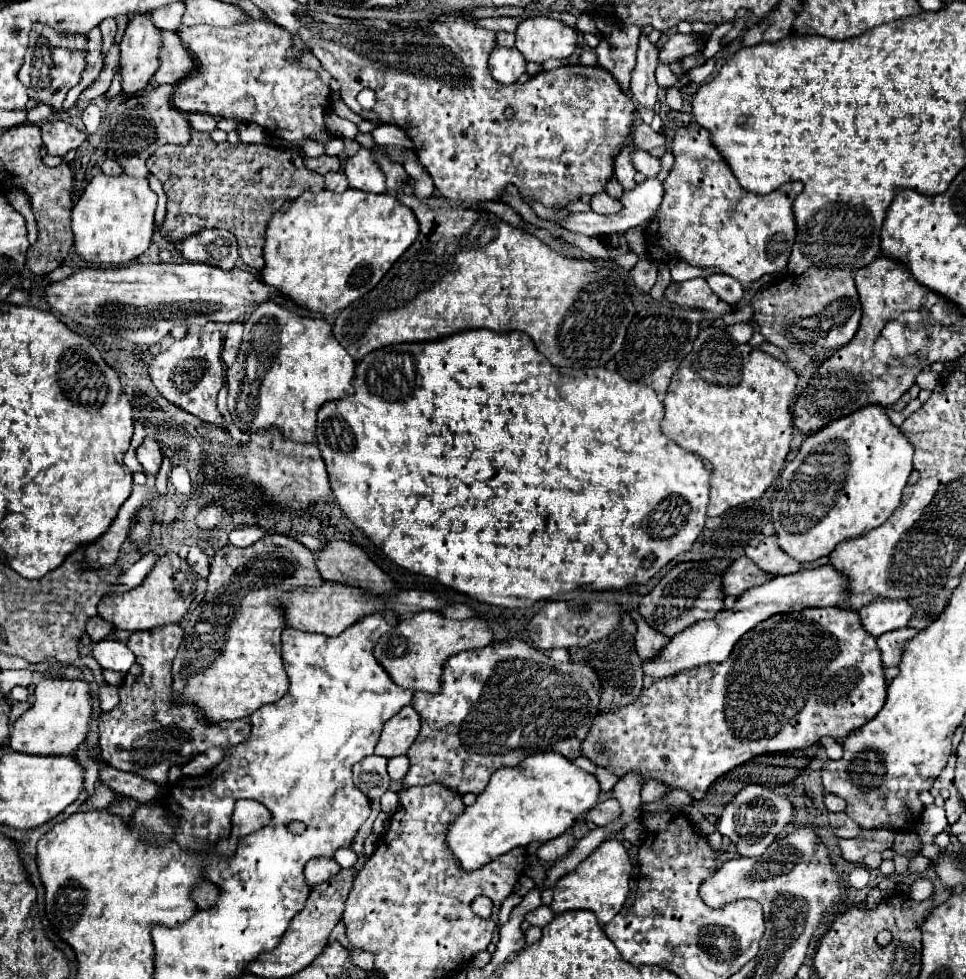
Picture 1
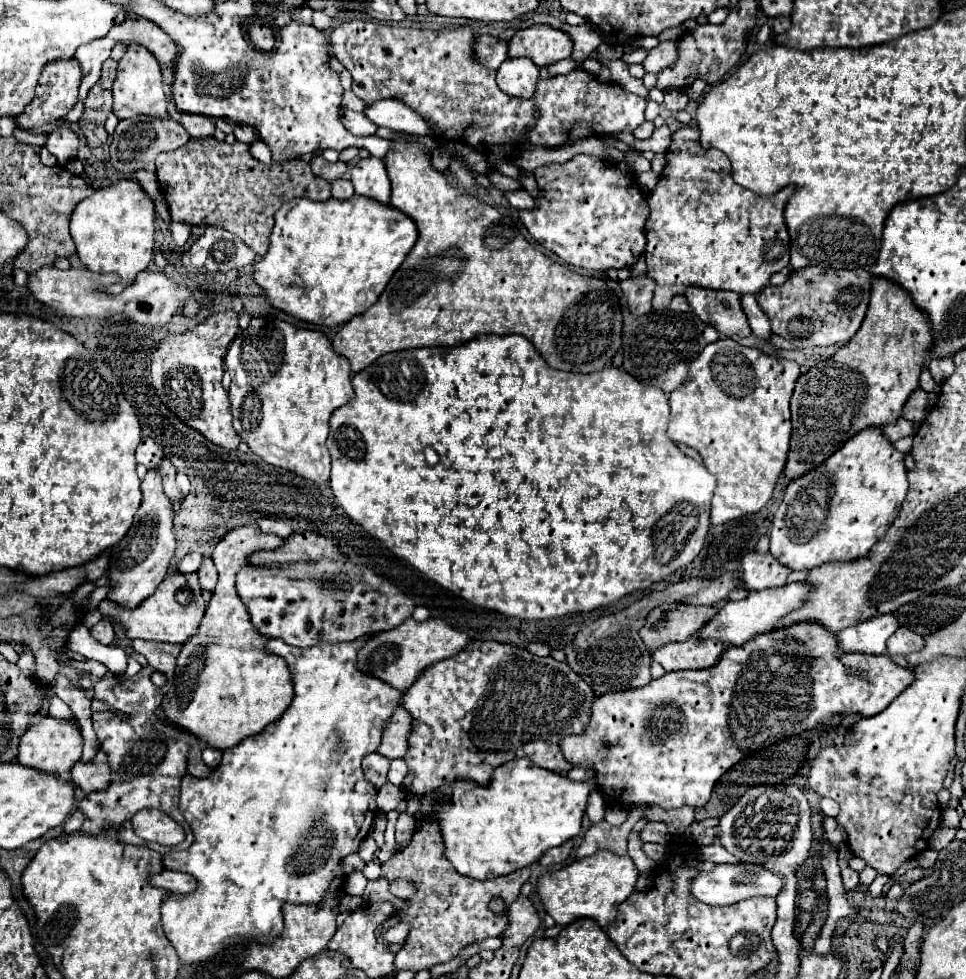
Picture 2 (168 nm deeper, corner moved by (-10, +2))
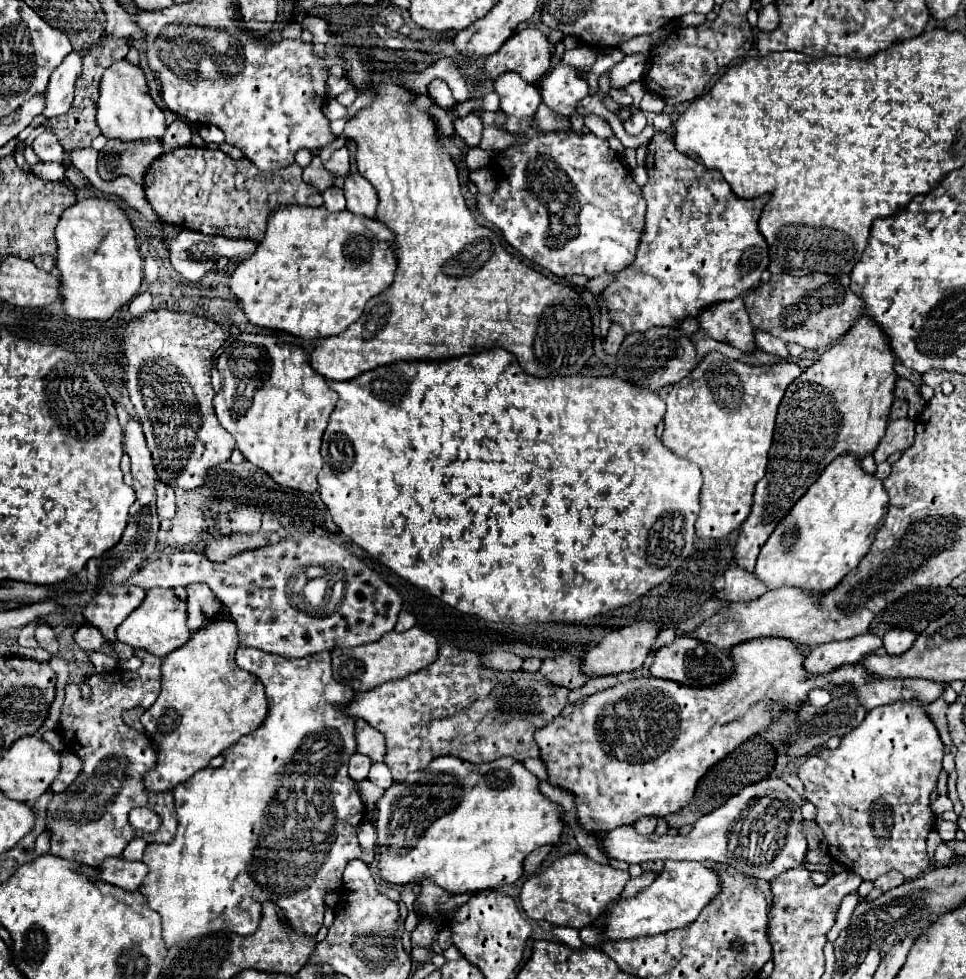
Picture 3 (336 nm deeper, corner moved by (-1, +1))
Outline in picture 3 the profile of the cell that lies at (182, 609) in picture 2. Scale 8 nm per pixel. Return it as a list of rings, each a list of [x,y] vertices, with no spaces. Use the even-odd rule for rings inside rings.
[[[153,588],[147,592],[143,604],[135,608],[123,624],[117,628],[117,640],[129,644],[131,648],[145,648],[147,652],[163,658],[175,648],[183,646],[189,640],[191,632],[187,628],[187,602],[175,596],[171,588]]]

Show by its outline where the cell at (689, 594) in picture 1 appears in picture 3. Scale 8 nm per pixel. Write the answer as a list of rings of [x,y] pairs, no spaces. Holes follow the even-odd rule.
[[[639,620],[639,622],[633,622],[631,626],[613,630],[601,640],[599,646],[595,646],[593,650],[587,652],[587,656],[583,658],[583,670],[585,670],[585,674],[591,674],[591,676],[633,672],[633,670],[643,666],[643,662],[647,660],[653,644],[657,640],[657,636],[659,636],[659,624],[649,622],[649,620]]]

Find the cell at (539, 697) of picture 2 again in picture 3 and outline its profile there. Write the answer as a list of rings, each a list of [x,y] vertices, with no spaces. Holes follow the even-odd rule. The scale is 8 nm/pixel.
[[[440,644],[439,658],[419,672],[411,672],[405,678],[391,680],[363,694],[355,694],[355,700],[347,706],[347,714],[367,720],[377,728],[387,742],[385,764],[389,766],[393,780],[401,782],[411,772],[425,770],[439,756],[457,756],[461,760],[483,764],[509,756],[519,762],[527,758],[539,758],[539,746],[533,734],[551,724],[563,708],[569,704],[569,688],[545,680],[539,672],[501,672],[483,664],[481,654],[471,650],[459,650],[450,644]]]

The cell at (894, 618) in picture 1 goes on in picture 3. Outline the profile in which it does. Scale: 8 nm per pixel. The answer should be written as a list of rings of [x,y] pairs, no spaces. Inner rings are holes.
[[[871,632],[853,636],[847,640],[837,640],[831,644],[821,644],[821,646],[815,646],[809,650],[805,668],[809,672],[827,674],[837,666],[863,662],[865,656],[873,654],[879,646],[881,646],[881,638]]]

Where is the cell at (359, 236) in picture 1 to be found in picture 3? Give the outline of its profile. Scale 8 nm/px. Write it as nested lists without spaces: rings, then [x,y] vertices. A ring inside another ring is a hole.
[[[285,206],[269,216],[265,238],[255,254],[235,268],[229,286],[241,300],[247,320],[255,326],[283,330],[301,338],[333,336],[357,322],[365,304],[391,284],[397,270],[393,240],[393,230],[377,218],[357,216],[349,210],[327,212],[323,206]]]

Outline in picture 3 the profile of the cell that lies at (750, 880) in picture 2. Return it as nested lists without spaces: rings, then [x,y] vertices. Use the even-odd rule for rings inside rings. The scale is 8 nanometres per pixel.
[[[667,860],[661,876],[647,888],[643,888],[635,898],[613,902],[609,910],[609,918],[605,922],[605,932],[599,936],[599,932],[591,926],[581,930],[581,940],[589,946],[599,946],[601,940],[625,940],[625,938],[637,938],[637,936],[651,936],[661,934],[673,928],[683,928],[691,924],[701,910],[723,892],[721,878],[715,870],[707,868],[701,862],[673,862]]]

